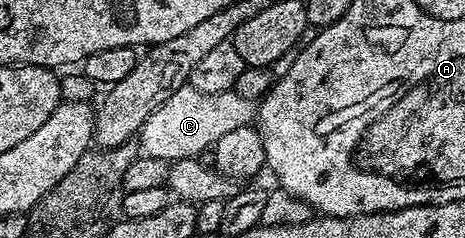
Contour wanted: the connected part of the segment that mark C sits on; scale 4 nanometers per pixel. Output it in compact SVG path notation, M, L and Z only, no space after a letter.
M184 85L173 92L145 121L137 139L143 142L142 154L174 161L194 159L206 147L214 147L225 133L238 127L249 127L256 122L256 101L245 101L237 92L197 93L190 85Z

